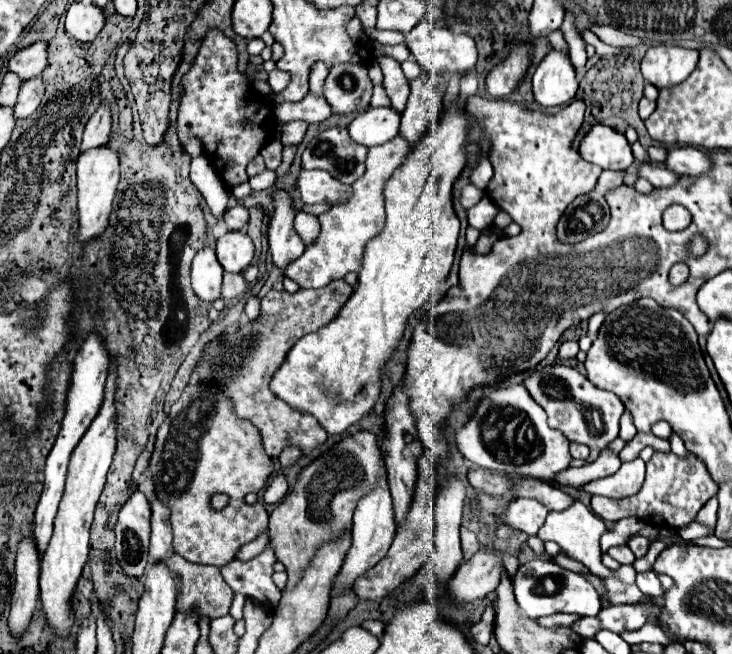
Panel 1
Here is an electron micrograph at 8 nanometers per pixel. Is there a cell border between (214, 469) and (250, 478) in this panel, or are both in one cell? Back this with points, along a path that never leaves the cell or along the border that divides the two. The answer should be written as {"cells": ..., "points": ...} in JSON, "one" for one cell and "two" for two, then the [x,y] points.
{"cells":"one","points":[[235,463]]}

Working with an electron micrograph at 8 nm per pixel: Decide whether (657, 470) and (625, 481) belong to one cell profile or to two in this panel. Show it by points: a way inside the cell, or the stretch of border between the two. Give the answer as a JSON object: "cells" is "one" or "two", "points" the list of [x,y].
{"cells":"two","points":[[592,496],[598,495],[605,496],[608,498],[622,499],[637,494],[642,489],[645,480],[645,463]]}

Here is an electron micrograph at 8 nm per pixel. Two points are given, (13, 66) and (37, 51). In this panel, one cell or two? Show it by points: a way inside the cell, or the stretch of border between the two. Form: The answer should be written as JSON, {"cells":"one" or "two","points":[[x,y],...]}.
{"cells":"one","points":[[28,68]]}

